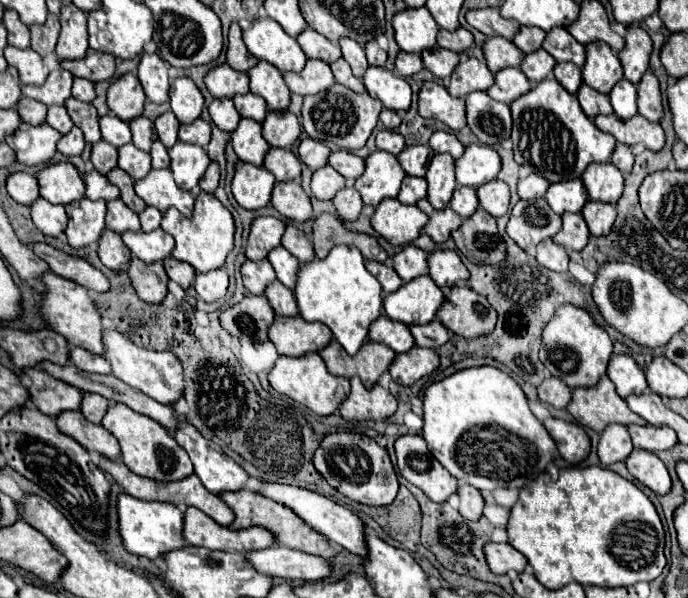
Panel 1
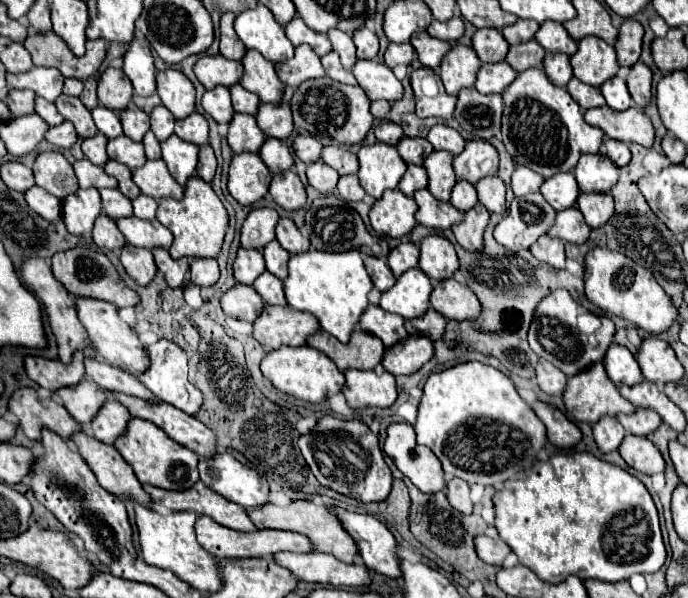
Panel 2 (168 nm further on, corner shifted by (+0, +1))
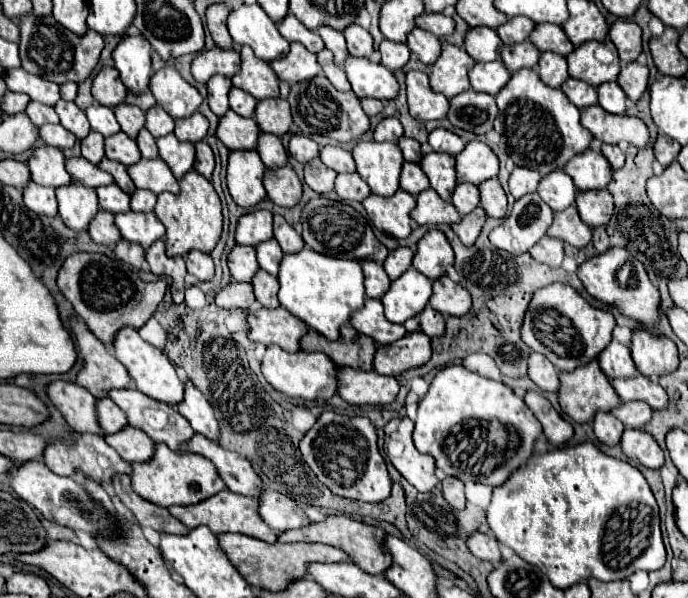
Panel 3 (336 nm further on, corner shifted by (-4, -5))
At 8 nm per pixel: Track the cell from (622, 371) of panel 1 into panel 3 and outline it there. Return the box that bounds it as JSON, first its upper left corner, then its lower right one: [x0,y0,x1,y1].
[597,339,637,379]

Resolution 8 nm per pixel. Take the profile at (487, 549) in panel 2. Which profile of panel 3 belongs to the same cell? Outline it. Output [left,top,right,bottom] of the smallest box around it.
[465,531,501,563]

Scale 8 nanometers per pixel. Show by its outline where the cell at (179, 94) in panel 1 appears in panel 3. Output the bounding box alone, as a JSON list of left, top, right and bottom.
[149,67,201,119]

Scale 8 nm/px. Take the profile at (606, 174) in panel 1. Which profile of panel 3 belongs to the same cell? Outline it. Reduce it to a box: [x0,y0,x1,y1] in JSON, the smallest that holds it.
[563,141,611,191]

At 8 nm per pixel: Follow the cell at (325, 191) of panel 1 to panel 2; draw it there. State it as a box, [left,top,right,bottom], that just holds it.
[307,159,339,195]

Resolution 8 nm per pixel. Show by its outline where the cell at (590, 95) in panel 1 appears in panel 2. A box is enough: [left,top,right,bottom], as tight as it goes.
[567,79,605,111]

